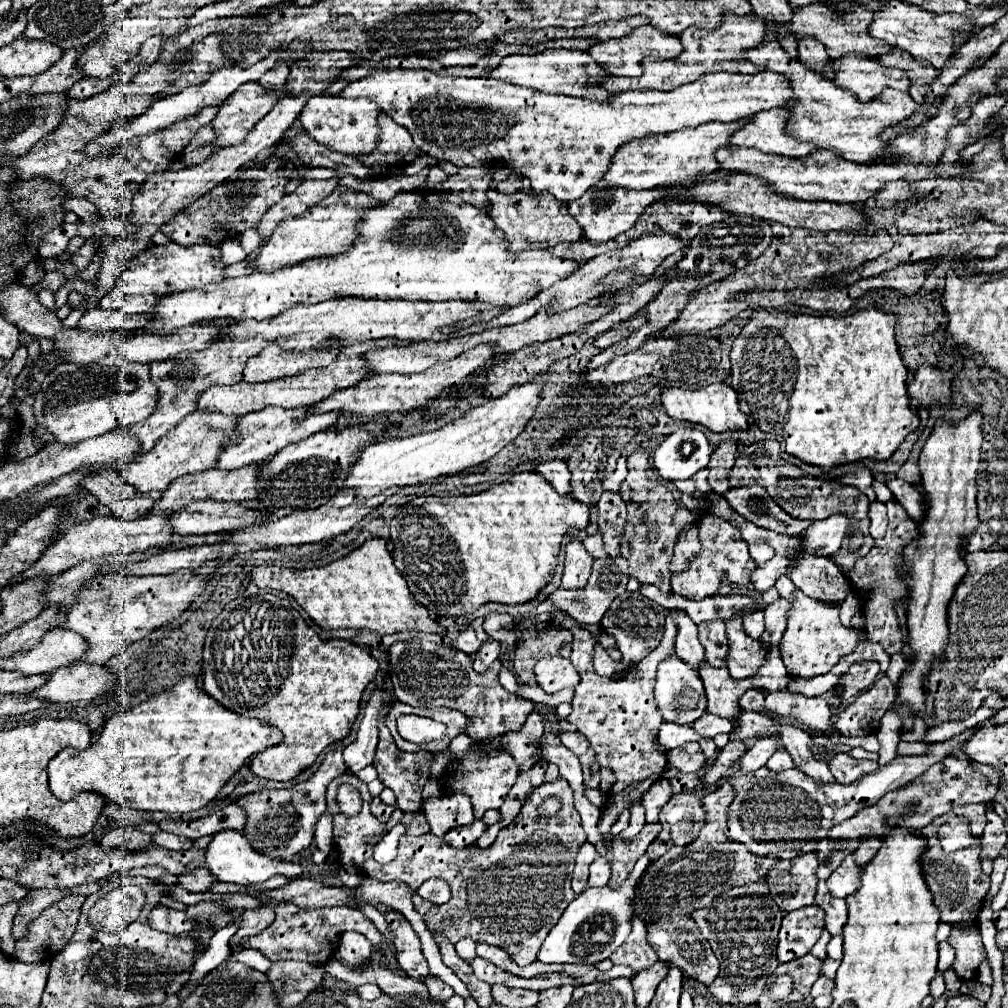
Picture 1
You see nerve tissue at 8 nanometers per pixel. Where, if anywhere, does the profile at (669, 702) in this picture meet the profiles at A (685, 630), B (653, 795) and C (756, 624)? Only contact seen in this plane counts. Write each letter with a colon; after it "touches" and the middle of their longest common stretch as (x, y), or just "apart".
A: touches (686, 662)
B: apart
C: apart

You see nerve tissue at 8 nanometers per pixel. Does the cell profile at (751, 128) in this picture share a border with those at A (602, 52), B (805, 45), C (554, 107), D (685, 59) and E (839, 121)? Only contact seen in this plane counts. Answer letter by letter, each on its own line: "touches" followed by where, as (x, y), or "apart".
A: apart
B: apart
C: touches (765, 110)
D: apart
E: touches (794, 136)

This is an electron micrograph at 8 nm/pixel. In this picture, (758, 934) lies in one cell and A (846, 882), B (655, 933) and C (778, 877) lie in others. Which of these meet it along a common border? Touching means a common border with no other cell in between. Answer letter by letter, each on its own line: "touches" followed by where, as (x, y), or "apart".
A: apart
B: touches (709, 944)
C: touches (772, 896)

